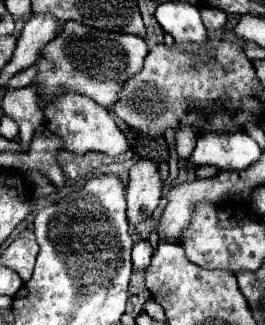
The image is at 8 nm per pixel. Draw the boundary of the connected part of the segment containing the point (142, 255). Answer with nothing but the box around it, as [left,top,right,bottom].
[131,242,151,270]

